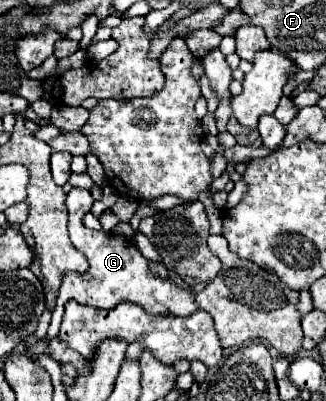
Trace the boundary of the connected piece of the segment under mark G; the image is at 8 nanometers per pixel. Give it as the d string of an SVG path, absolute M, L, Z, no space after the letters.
M72 188L67 194L70 240L88 258L90 270L82 276L68 274L62 280L62 288L54 312L62 314L64 304L70 300L94 308L104 308L104 310L116 308L120 302L132 302L138 304L144 312L150 312L154 316L190 316L198 312L200 308L198 304L194 304L194 290L190 290L188 286L176 286L172 280L162 280L160 276L154 276L154 272L150 272L150 262L140 254L140 250L132 240L124 240L102 230L96 232L82 224L82 216L90 211L93 203L94 198L88 190Z

